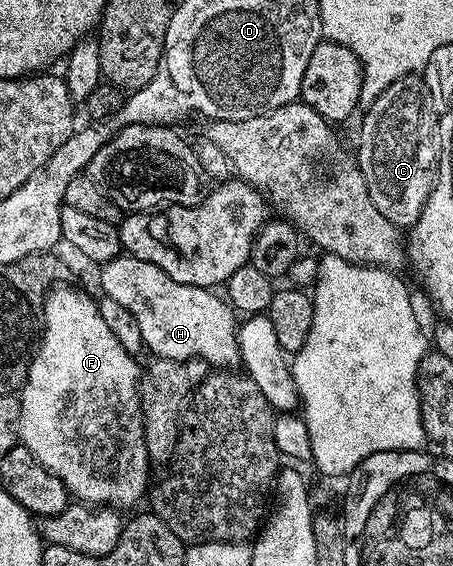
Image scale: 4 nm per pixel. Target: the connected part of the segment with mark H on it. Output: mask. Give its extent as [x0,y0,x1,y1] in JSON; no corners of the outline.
[99,253,241,369]

